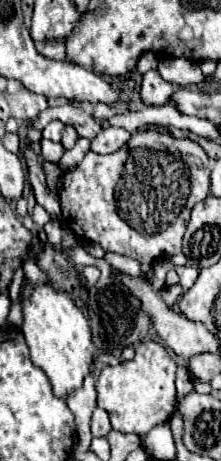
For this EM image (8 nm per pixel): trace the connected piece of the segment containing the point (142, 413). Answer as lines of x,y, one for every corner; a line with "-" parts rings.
140,342
136,348
136,356
128,362
120,362
116,366
106,366
98,380
96,380
96,392
98,392
98,406
104,408
110,416
110,424
118,432
136,432
146,434
150,428
164,424
170,420
170,416
176,410
178,398
176,398
176,362
170,358
170,354
164,350
158,342

